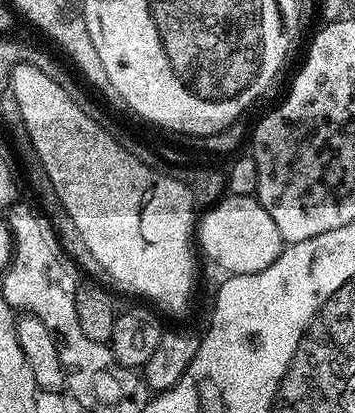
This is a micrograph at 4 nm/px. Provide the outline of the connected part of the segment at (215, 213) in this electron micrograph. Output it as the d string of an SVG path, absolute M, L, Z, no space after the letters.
M226 196L204 210L205 218L199 221L199 249L229 275L252 277L263 267L271 267L279 259L283 242L271 215L263 211L256 196Z

